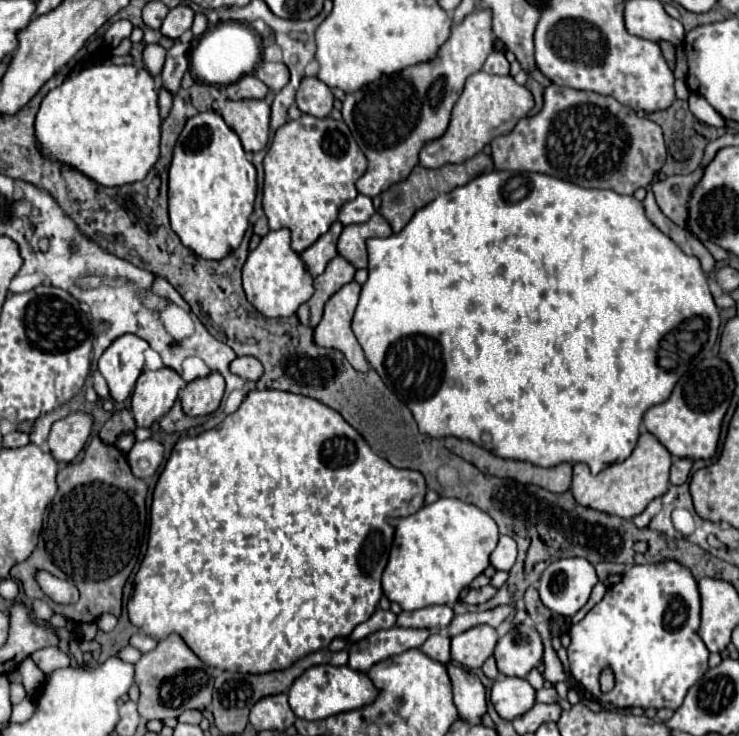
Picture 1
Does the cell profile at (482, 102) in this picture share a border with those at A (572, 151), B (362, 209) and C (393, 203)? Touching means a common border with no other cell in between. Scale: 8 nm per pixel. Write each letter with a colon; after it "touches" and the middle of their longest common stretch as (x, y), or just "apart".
A: touches (512, 130)
B: apart
C: touches (442, 166)

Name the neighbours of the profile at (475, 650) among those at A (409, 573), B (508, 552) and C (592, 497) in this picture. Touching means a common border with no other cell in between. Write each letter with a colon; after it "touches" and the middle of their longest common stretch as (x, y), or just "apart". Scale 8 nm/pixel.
A: apart
B: apart
C: apart

